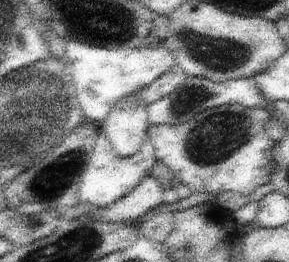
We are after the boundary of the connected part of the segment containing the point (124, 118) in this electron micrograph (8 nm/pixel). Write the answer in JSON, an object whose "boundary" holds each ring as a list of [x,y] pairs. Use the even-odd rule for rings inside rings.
{"boundary":[[[134,90],[120,98],[100,125],[114,150],[124,158],[140,154],[147,141],[150,104],[142,102],[140,94],[142,90]]]}

